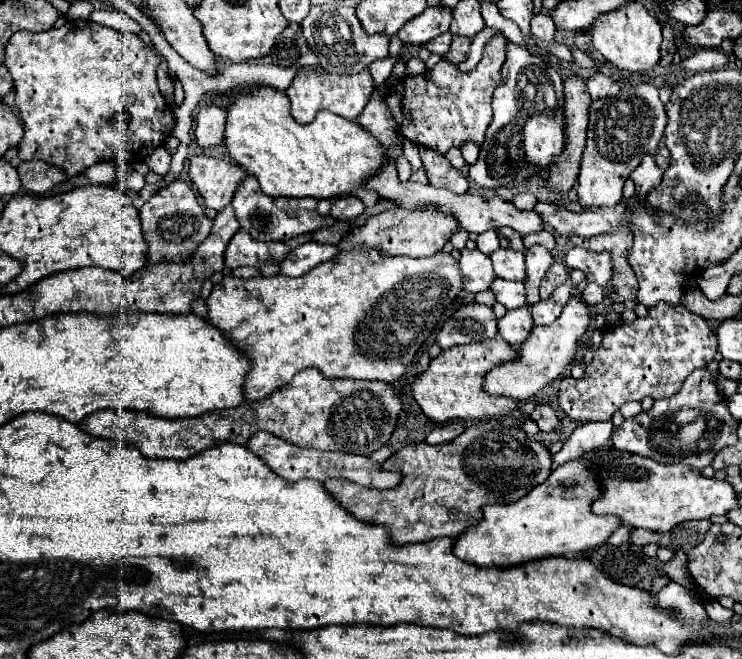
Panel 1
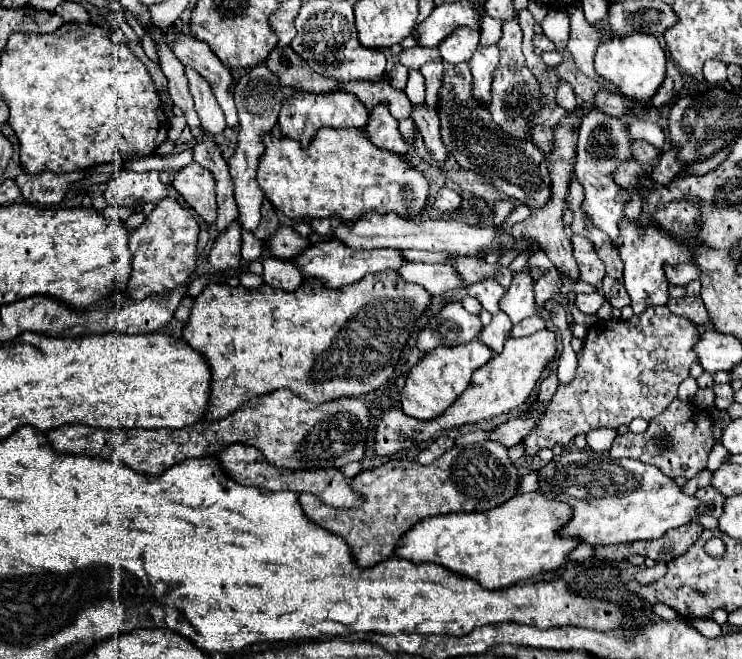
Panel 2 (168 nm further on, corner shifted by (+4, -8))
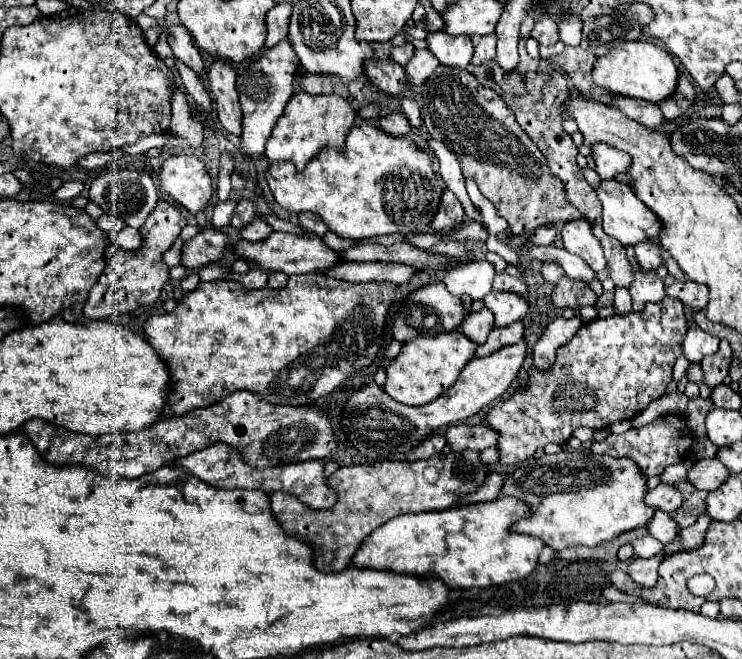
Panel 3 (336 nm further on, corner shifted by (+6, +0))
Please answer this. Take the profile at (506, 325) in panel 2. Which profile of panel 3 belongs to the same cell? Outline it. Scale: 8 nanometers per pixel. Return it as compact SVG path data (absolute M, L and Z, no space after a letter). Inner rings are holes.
M486 308L478 312L470 312L458 326L458 330L476 344L486 342L486 334L490 334L492 328L494 328L494 314L490 314L490 310Z

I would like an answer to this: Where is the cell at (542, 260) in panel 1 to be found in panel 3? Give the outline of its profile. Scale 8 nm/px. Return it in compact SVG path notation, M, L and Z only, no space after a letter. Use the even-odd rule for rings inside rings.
M490 292L488 302L484 298L484 306L494 314L494 326L504 328L516 320L522 320L528 312L528 302L518 294L502 294Z

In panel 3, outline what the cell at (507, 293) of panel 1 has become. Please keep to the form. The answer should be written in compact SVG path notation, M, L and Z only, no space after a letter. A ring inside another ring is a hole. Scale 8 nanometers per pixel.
M486 260L474 262L452 262L446 266L446 274L442 278L446 290L454 296L468 294L472 300L482 300L492 290L494 266Z

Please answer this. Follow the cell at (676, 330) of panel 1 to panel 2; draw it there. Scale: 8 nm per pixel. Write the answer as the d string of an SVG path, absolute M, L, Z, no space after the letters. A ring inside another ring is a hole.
M648 306L644 314L632 320L598 320L588 328L584 350L578 356L576 378L570 384L560 384L552 396L544 418L536 424L534 432L524 438L526 454L536 456L540 448L554 448L556 444L566 446L574 436L588 434L596 428L618 428L630 424L634 418L652 420L656 418L678 394L680 382L690 374L690 366L698 362L694 346L700 340L700 332L694 322L684 316L676 316L668 306Z

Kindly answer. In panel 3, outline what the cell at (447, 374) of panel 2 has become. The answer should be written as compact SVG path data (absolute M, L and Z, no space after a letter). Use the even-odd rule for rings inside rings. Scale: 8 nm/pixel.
M460 330L404 342L400 354L386 368L386 382L382 388L386 394L390 394L390 398L402 404L408 404L408 406L428 404L458 380L458 374L462 372L462 368L474 358L474 350L476 350L476 344L466 340L466 336Z

